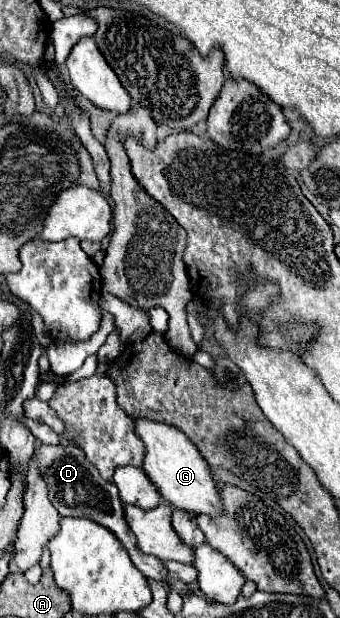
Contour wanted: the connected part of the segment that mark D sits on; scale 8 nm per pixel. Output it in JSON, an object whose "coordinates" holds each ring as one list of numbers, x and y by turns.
{"coordinates":[[42,444,36,448,36,460,44,474,44,480,48,482,50,502,60,512,60,516,84,516,84,518,90,518,90,520,106,526,120,538,124,548,130,552,134,566,146,578,150,578,150,580,166,578,166,568,164,568,162,560,154,558,152,554,142,554,142,550,138,550,138,544,134,542,134,534,130,534,130,526,126,526,126,520,124,520,124,510,122,510,124,504,118,496,118,488,114,486,114,482,108,482,100,476,98,468,86,460,84,452,78,446]]}

